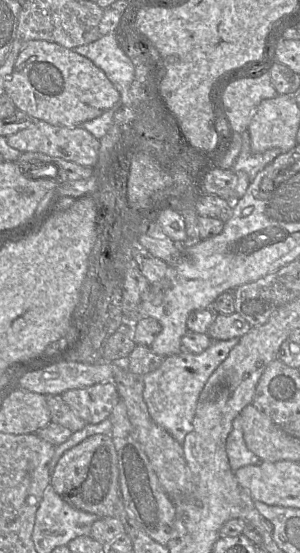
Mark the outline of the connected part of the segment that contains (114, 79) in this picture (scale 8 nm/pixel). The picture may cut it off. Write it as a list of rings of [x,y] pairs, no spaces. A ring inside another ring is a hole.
[[[109,33],[90,44],[72,50],[88,58],[101,69],[119,91],[121,105],[131,108],[130,87],[135,76],[135,67],[122,49],[118,35],[122,36],[124,43],[125,34]]]

